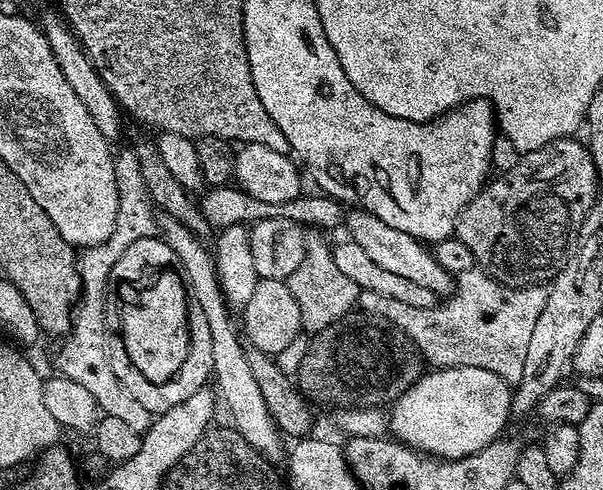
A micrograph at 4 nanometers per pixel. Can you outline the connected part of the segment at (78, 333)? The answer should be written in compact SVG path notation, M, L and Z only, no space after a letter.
M117 232L110 235L100 246L93 246L83 251L78 262L82 293L79 302L76 303L76 312L72 315L72 326L61 341L65 342L60 346L60 355L57 356L56 362L60 365L59 373L77 384L82 384L94 396L94 400L104 414L124 421L129 428L134 428L134 432L143 436L150 425L150 412L142 408L142 404L138 404L134 396L125 392L122 384L118 384L118 376L114 376L108 363L104 329L104 296L108 289L108 277L118 256L122 256L122 252L126 252L126 248L134 244L136 237L137 235L132 232L129 234Z

